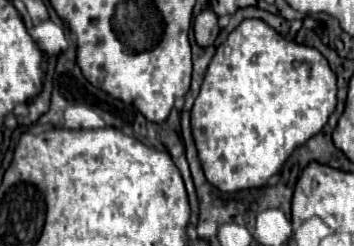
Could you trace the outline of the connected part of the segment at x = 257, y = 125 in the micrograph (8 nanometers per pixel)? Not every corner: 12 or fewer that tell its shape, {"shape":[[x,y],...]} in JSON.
{"shape":[[244,19],[192,107],[206,179],[264,187],[322,131],[336,75]]}

